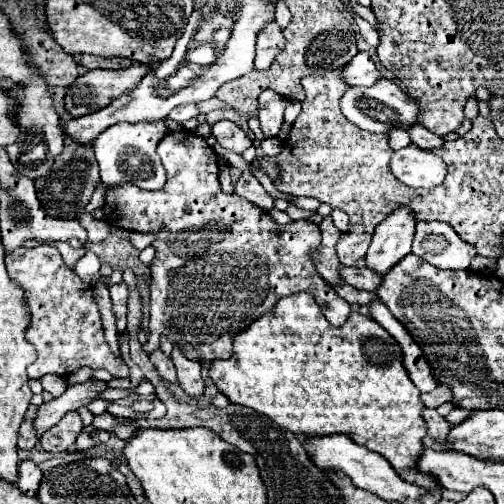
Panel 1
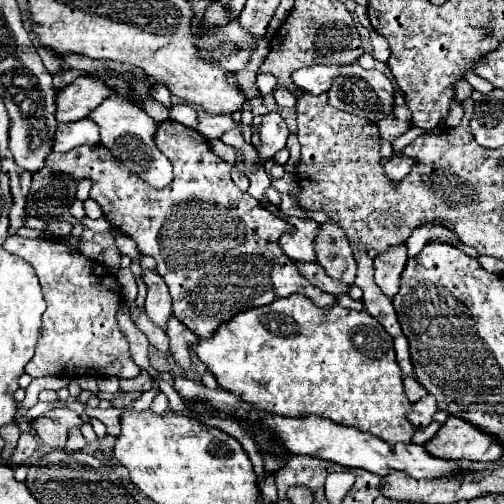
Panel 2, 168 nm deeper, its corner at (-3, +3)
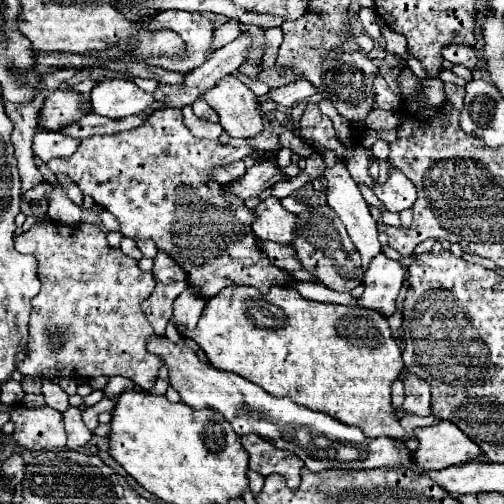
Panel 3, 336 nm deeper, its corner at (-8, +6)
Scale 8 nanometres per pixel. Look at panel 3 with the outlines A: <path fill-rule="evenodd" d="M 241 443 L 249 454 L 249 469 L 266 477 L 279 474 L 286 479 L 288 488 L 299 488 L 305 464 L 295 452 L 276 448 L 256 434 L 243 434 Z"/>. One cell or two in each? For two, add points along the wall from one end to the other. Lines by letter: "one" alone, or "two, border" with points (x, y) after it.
A: one

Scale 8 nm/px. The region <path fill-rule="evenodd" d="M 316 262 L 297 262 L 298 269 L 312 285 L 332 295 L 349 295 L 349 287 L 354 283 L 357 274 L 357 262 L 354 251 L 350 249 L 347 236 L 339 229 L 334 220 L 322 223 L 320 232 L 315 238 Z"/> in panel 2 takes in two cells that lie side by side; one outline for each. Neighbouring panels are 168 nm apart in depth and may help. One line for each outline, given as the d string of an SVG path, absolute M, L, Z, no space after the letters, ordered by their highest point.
M333 219L322 223L315 238L315 251L316 262L324 267L330 277L347 285L354 283L357 274L354 251Z
M297 262L298 269L302 272L302 275L306 276L306 279L310 280L312 285L318 287L326 293L332 295L349 295L349 287L345 283L338 281L338 279L332 278L324 271L324 267L320 266L320 263L305 263Z

